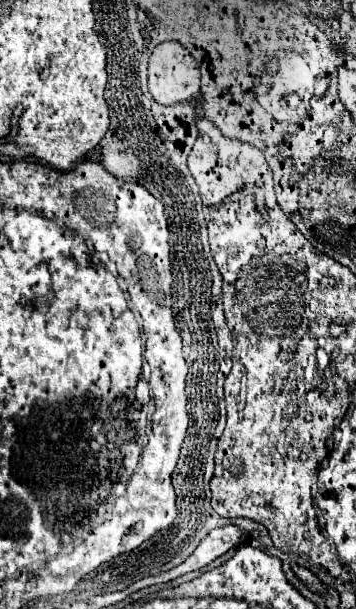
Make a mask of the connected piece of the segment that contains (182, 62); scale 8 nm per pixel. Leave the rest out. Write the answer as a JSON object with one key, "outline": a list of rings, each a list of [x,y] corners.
{"outline":[[[175,40],[161,42],[155,46],[149,58],[149,84],[153,98],[163,106],[173,106],[181,102],[201,100],[201,72],[195,58]]]}

